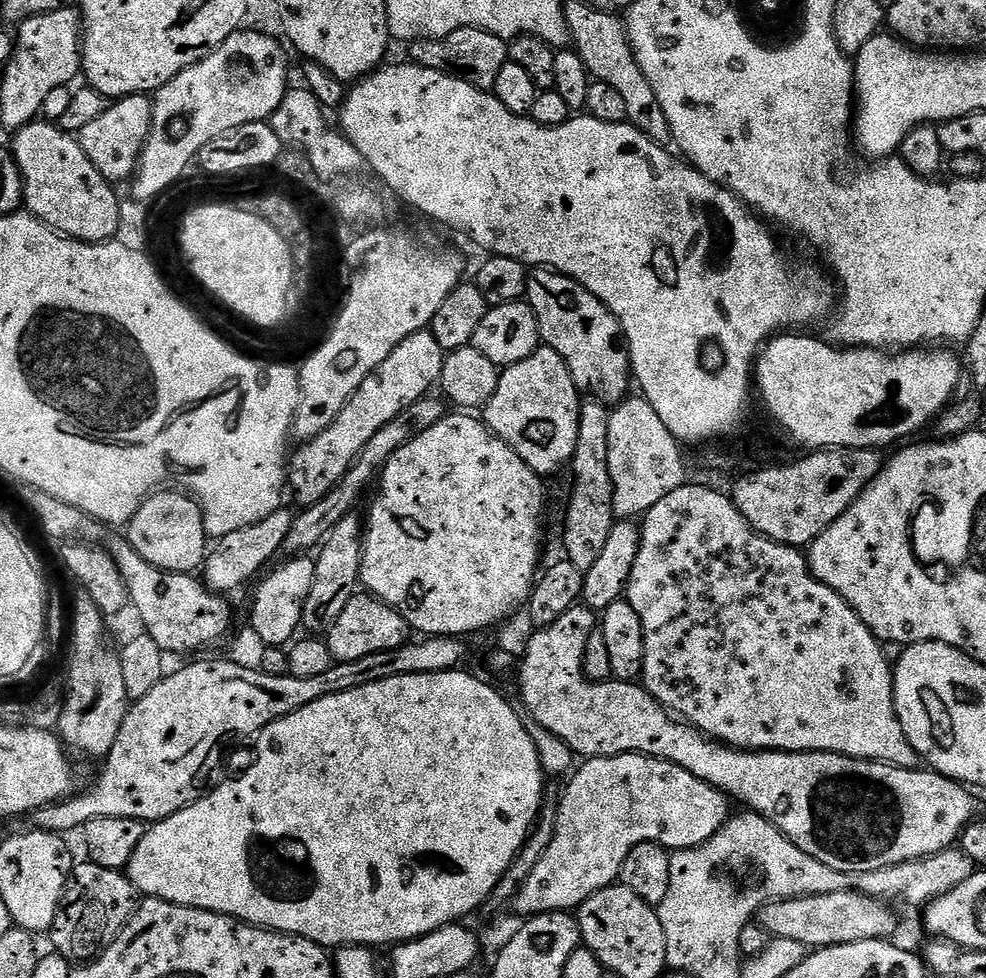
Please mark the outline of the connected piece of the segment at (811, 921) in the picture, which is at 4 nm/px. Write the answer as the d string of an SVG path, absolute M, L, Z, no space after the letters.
M831 892L817 896L795 896L789 900L772 900L758 911L760 929L769 937L789 939L803 944L805 949L835 948L841 944L853 944L859 940L888 940L896 932L896 916L883 900L863 896L860 892Z

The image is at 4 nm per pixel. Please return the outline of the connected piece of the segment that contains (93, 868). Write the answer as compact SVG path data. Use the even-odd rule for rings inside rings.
M91 862L77 863L68 877L68 887L60 900L58 914L50 929L52 944L57 953L69 962L91 962L105 952L128 924L138 907L136 887L123 871Z

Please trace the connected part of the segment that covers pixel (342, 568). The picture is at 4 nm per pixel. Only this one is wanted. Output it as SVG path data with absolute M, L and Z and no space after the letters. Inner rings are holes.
M350 512L331 528L315 555L313 585L307 595L306 602L303 604L302 618L300 619L305 633L327 633L334 618L338 618L338 614L342 614L346 602L353 596L354 586L357 587L359 583L362 548L363 527L361 519L359 522L355 513Z

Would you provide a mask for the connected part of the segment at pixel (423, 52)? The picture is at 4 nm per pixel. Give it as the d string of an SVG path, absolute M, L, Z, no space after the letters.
M455 28L437 40L413 40L407 45L407 59L426 70L445 72L447 76L456 76L459 80L470 82L476 88L495 89L498 70L509 63L509 41L498 34L490 34L481 28Z

